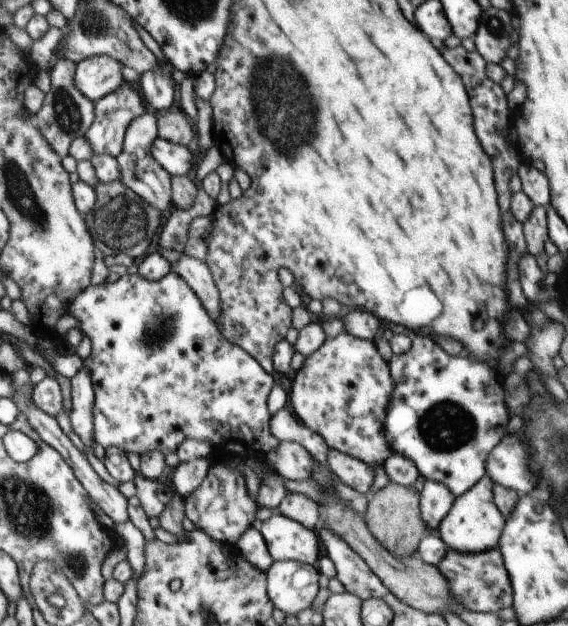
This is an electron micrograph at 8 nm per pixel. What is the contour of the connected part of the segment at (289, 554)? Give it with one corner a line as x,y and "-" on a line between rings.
280,512
262,522
259,530
274,561
297,560
301,563
318,562
318,538
305,525

